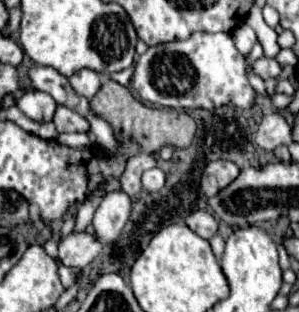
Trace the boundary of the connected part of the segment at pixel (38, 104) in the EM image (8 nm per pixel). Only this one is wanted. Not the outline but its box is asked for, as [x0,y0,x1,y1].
[18,87,56,121]

